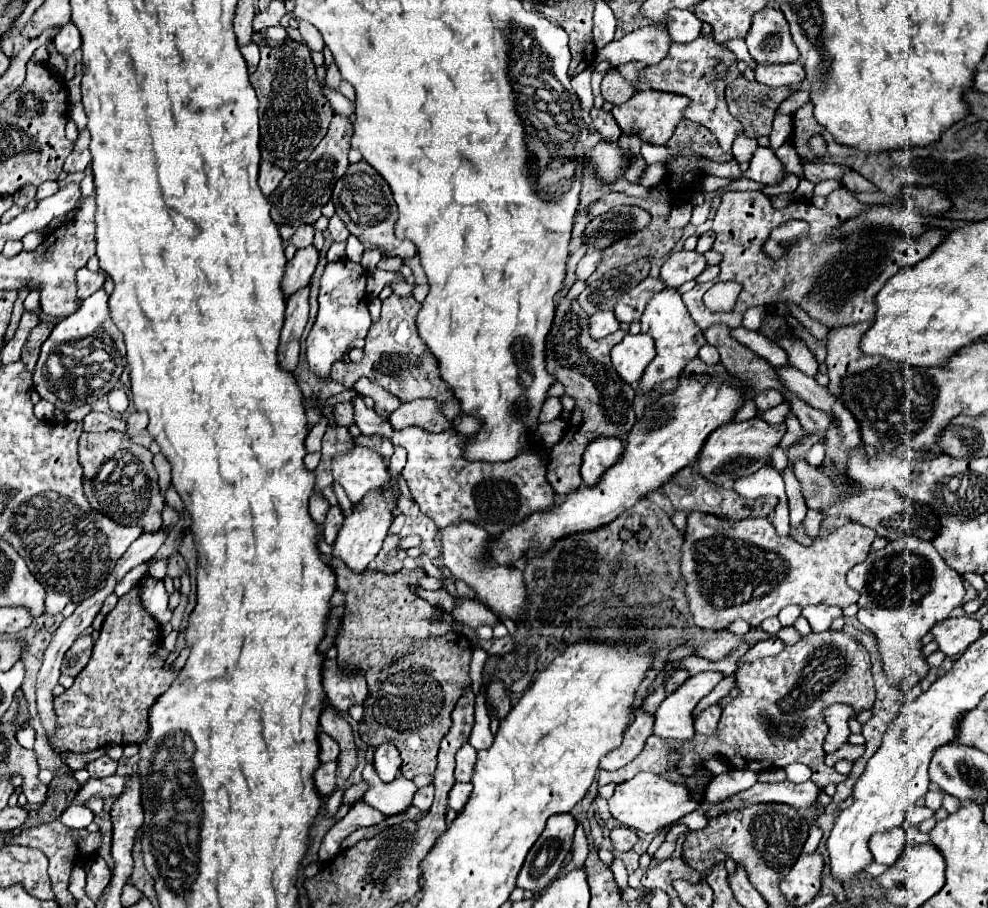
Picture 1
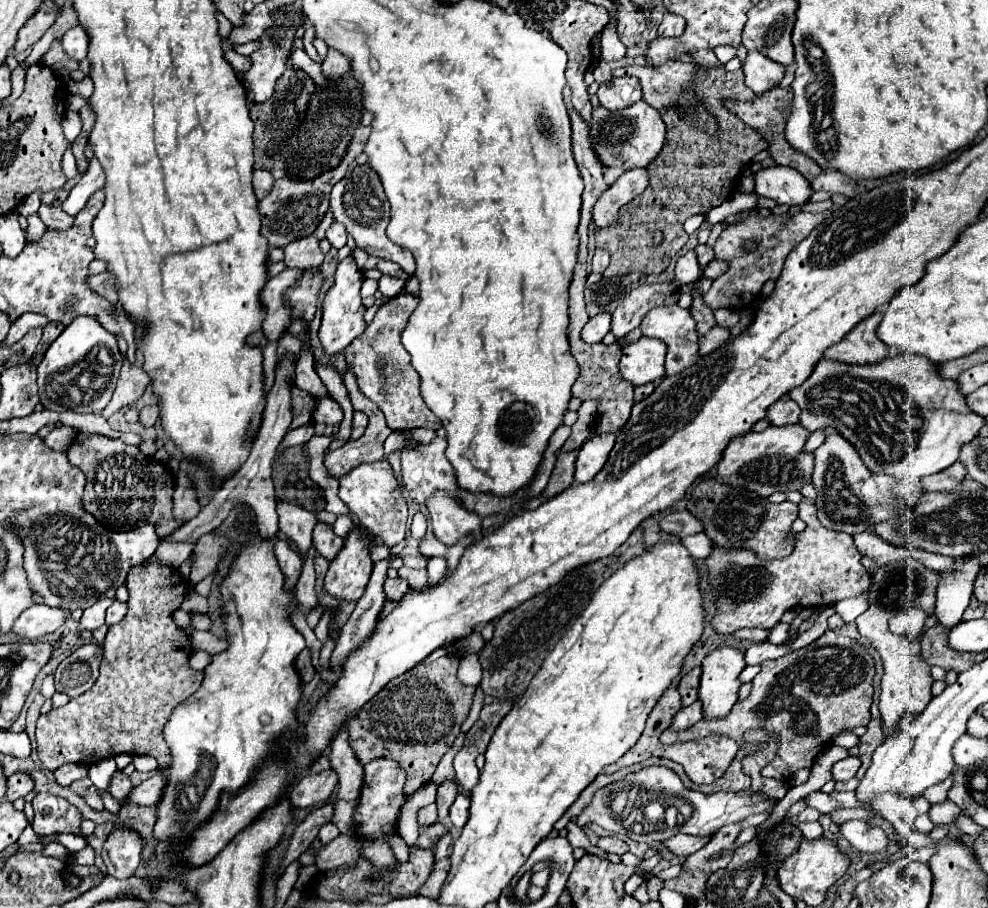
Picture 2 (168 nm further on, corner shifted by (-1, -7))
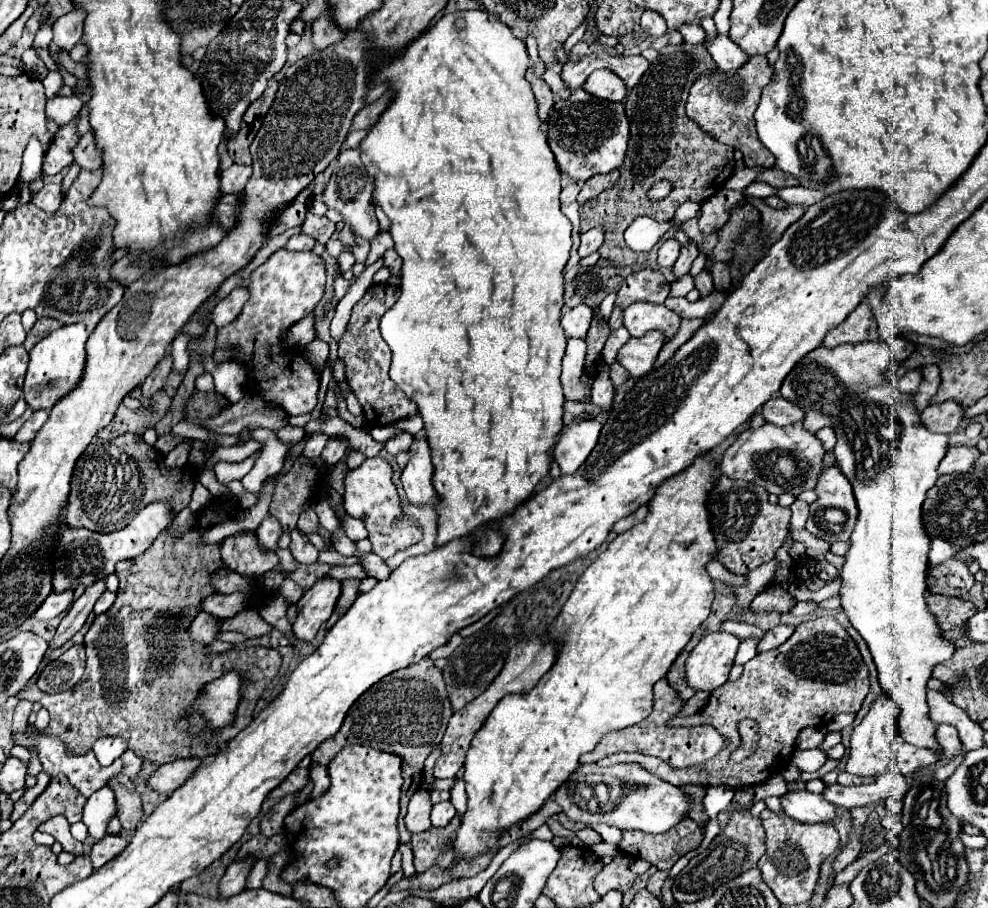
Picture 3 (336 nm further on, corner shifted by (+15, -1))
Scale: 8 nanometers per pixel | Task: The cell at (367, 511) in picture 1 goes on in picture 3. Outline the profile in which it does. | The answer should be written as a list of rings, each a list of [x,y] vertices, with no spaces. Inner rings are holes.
[[[318,579],[296,603],[298,617],[292,625],[294,635],[300,641],[312,641],[322,623],[326,623],[334,611],[336,599],[340,595],[340,581]]]

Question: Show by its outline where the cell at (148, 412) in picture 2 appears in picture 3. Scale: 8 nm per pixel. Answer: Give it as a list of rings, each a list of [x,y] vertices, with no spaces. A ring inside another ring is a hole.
[[[168,353],[168,355],[158,363],[158,367],[148,375],[148,379],[140,385],[142,395],[144,395],[144,397],[152,397],[158,389],[162,389],[162,385],[166,383],[170,371],[172,371],[172,357],[170,357],[170,353]]]

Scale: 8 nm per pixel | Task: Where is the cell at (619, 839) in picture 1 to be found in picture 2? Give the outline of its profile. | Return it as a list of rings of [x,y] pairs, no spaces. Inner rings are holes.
[[[610,835],[610,837],[600,837],[598,839],[598,847],[608,851],[608,853],[616,853],[616,855],[624,855],[628,851],[628,843],[622,841],[620,837],[616,835]]]

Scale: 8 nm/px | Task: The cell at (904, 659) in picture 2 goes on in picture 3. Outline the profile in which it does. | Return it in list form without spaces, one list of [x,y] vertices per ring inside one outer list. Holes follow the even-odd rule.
[[[880,695],[864,721],[854,727],[852,741],[850,741],[850,759],[846,763],[846,771],[858,777],[878,777],[886,773],[892,767],[892,739],[896,737],[896,719],[898,719],[898,707],[886,697]]]

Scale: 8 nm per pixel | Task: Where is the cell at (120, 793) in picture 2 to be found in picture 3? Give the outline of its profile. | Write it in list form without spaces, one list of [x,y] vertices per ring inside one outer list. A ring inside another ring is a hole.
[[[118,775],[108,783],[112,791],[116,793],[116,805],[118,805],[118,819],[124,829],[134,831],[142,819],[142,799],[136,793],[132,781],[126,775]]]

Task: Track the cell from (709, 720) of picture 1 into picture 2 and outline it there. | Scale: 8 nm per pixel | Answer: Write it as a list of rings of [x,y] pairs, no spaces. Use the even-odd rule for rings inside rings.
[[[722,647],[712,651],[702,663],[700,693],[704,719],[720,719],[738,701],[738,675],[744,669],[744,649]]]

